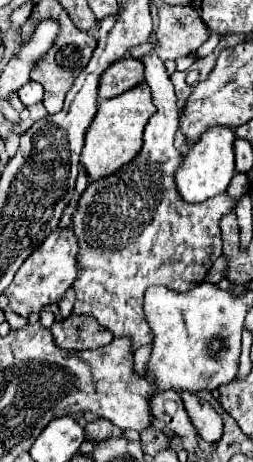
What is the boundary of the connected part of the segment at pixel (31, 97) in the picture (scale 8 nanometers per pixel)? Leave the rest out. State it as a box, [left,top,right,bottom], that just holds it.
[19,81,43,107]

